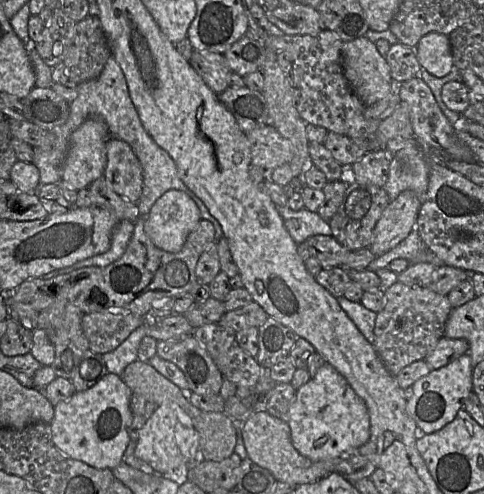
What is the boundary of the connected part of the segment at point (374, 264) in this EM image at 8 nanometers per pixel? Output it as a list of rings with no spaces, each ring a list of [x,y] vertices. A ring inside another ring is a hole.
[[[417,222],[416,228],[413,228],[403,241],[385,254],[376,257],[366,269],[375,272],[382,268],[388,268],[389,263],[398,258],[407,259],[410,264],[427,262],[437,268],[445,265],[422,240]]]

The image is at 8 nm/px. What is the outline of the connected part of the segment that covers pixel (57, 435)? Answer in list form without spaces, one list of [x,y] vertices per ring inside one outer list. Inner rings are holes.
[[[108,372],[87,390],[75,392],[70,398],[55,405],[55,414],[50,422],[54,444],[71,458],[80,460],[95,468],[113,469],[123,459],[124,451],[130,441],[128,430],[133,422],[130,400],[132,391],[122,377]]]

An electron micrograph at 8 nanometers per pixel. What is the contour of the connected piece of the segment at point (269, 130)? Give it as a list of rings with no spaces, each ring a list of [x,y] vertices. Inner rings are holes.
[[[265,124],[246,134],[252,154],[251,165],[258,165],[267,170],[292,160],[294,154],[291,142],[273,125]]]

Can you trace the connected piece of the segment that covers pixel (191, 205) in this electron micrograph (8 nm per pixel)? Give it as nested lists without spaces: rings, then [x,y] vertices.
[[[177,189],[166,191],[145,218],[145,232],[153,244],[167,252],[179,252],[202,219],[194,200]]]

